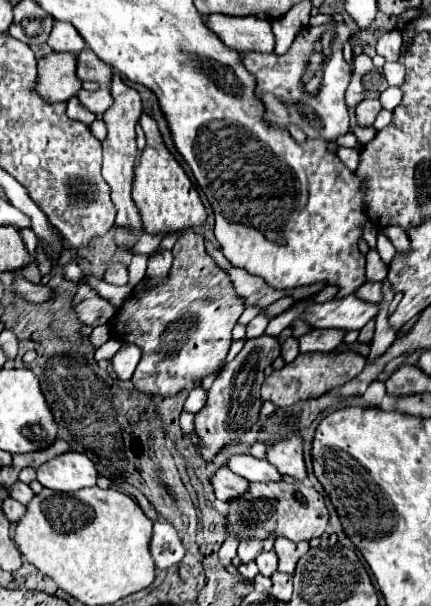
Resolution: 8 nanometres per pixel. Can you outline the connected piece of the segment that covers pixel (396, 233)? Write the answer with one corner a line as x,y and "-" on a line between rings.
392,225
386,229
380,229
380,233
384,233
390,239
390,243
396,247
396,251
410,251
410,239
402,227

